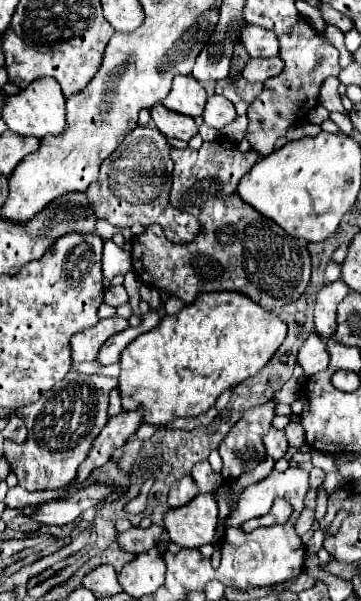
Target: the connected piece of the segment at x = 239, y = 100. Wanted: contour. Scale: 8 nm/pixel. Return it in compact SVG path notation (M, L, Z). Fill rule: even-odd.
M241 76L237 80L223 78L215 86L215 94L221 94L227 100L231 100L233 106L235 106L235 110L237 110L237 114L245 114L247 108L249 108L249 104L259 96L261 90L263 90L263 84L249 84Z

